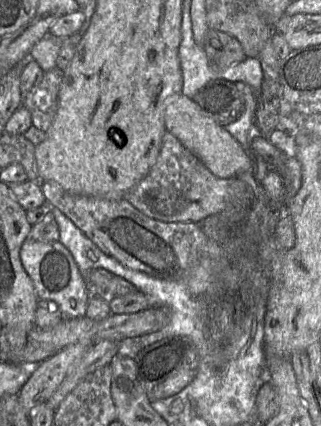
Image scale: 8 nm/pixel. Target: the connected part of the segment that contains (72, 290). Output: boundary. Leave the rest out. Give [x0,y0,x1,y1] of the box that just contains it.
[20,237,91,318]

